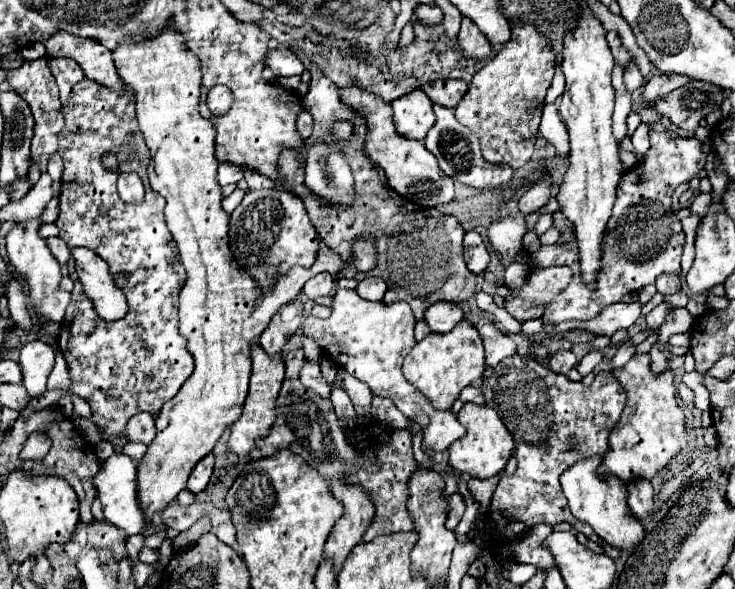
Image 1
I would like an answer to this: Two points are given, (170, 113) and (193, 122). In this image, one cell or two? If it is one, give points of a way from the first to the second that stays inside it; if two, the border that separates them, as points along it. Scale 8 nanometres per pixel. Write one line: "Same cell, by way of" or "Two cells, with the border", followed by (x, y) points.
Same cell, by way of (186, 121)

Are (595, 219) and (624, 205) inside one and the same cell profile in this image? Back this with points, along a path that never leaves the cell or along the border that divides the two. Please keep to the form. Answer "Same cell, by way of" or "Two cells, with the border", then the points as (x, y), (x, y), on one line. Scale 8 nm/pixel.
Two cells, with the border (600, 259), (602, 256), (601, 247), (604, 232), (607, 230), (608, 222), (612, 215), (612, 208), (615, 204), (615, 189), (618, 187), (624, 172)

